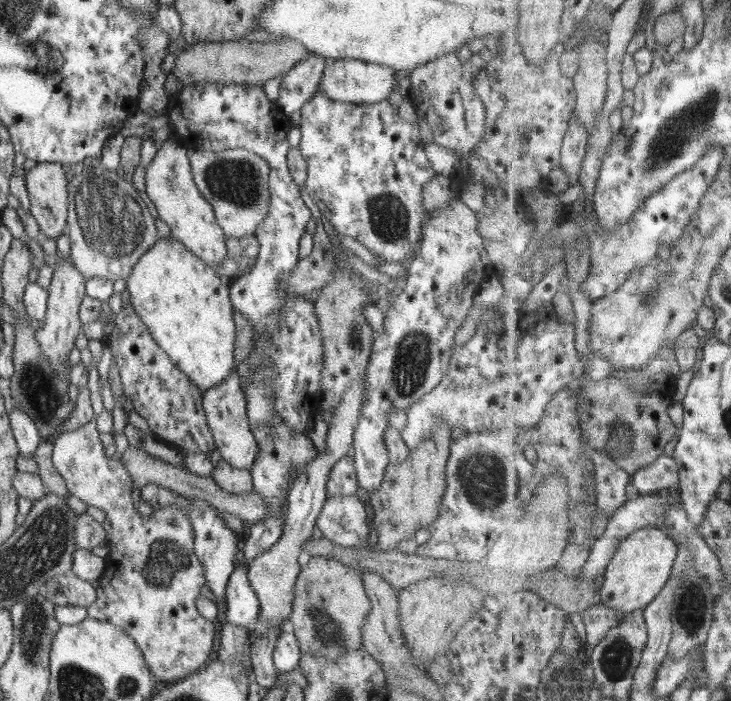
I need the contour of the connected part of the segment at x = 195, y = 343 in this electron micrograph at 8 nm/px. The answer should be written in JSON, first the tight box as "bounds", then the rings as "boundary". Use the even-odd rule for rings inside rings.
{"bounds":[127,236,236,393],"boundary":[[[172,236],[157,241],[136,261],[127,276],[127,289],[133,309],[148,327],[152,338],[168,358],[176,363],[192,384],[202,393],[211,389],[234,371],[234,341],[236,325],[233,319],[233,304],[229,297],[229,285],[222,284],[222,278],[215,268],[206,264],[190,252],[177,238]]]}

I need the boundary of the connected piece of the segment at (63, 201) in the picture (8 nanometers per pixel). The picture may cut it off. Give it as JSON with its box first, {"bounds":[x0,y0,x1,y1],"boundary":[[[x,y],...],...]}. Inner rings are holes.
{"bounds":[25,163,69,239],"boundary":[[[38,163],[25,175],[30,214],[41,228],[43,237],[58,239],[67,228],[69,174],[61,163]]]}

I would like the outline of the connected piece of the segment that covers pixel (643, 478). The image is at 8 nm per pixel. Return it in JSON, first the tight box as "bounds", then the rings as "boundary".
{"bounds":[634,454,681,494],"boundary":[[[663,454],[654,464],[634,475],[634,484],[643,494],[681,484],[680,463],[670,454]]]}

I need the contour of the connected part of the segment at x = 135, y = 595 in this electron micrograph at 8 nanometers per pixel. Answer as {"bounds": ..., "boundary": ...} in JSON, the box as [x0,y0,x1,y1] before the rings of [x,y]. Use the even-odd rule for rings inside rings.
{"bounds":[52,418,216,684],"boundary":[[[94,418],[84,426],[60,433],[52,439],[52,460],[70,494],[80,498],[88,506],[104,510],[112,526],[104,540],[108,548],[106,567],[95,583],[97,600],[87,608],[87,617],[124,629],[135,640],[148,668],[158,681],[162,684],[177,682],[207,665],[216,636],[214,623],[200,616],[195,605],[196,599],[201,595],[200,590],[206,586],[206,578],[204,566],[193,551],[194,529],[187,514],[175,506],[158,509],[149,517],[142,517],[137,510],[137,489],[133,486],[131,476],[122,462],[104,448],[98,434]]]}

